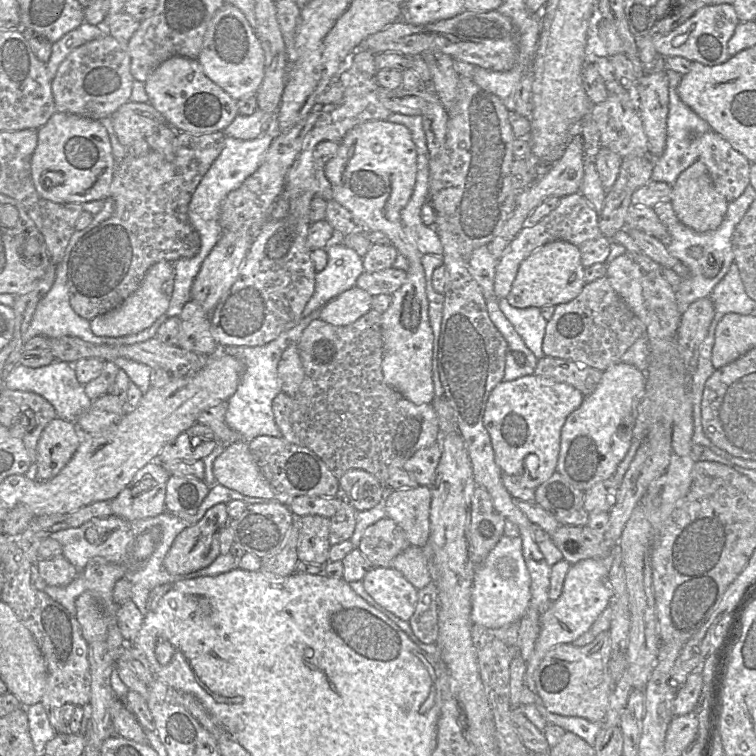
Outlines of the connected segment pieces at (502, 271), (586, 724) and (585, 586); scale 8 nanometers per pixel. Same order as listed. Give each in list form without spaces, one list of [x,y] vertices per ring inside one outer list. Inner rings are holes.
[[[577,192],[560,198],[559,204],[547,216],[534,225],[525,225],[509,244],[498,260],[494,279],[497,298],[506,298],[517,275],[521,262],[536,249],[556,240],[575,245],[581,254],[581,263],[587,268],[595,263],[605,263],[610,252],[611,240],[605,237],[598,226],[598,214],[585,197]]]
[[[537,696],[536,702],[534,703],[547,722],[547,724],[555,724],[562,727],[564,730],[572,732],[589,745],[593,746],[596,736],[601,729],[601,725],[598,723],[590,722],[582,717],[574,716],[562,716],[555,713],[551,713],[542,703],[542,700]]]
[[[589,558],[571,565],[560,597],[541,615],[540,632],[525,674],[525,686],[536,691],[535,673],[550,649],[559,644],[572,644],[583,635],[610,605],[613,591],[610,587],[608,560]]]

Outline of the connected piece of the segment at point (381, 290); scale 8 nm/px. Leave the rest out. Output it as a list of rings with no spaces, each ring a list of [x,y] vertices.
[[[394,266],[369,273],[364,271],[357,279],[356,286],[368,292],[372,297],[379,294],[392,295],[406,281],[407,272]]]

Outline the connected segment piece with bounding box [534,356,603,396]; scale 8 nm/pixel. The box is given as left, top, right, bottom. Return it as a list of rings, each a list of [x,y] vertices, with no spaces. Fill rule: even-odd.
[[[543,356],[538,359],[534,374],[570,384],[583,396],[588,396],[598,386],[603,371],[588,365],[577,364],[572,360]]]

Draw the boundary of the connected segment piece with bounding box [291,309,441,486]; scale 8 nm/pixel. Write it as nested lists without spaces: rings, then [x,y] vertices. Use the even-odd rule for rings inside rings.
[[[370,309],[355,322],[345,326],[335,326],[321,319],[313,320],[303,331],[298,342],[298,351],[304,368],[304,379],[292,397],[291,425],[294,433],[301,441],[303,447],[314,452],[327,466],[331,473],[339,478],[350,469],[361,469],[372,474],[383,486],[386,486],[391,470],[403,469],[405,462],[418,450],[440,443],[441,432],[438,426],[438,418],[431,403],[416,405],[407,400],[394,388],[387,385],[382,374],[383,339],[381,332],[382,314]]]

